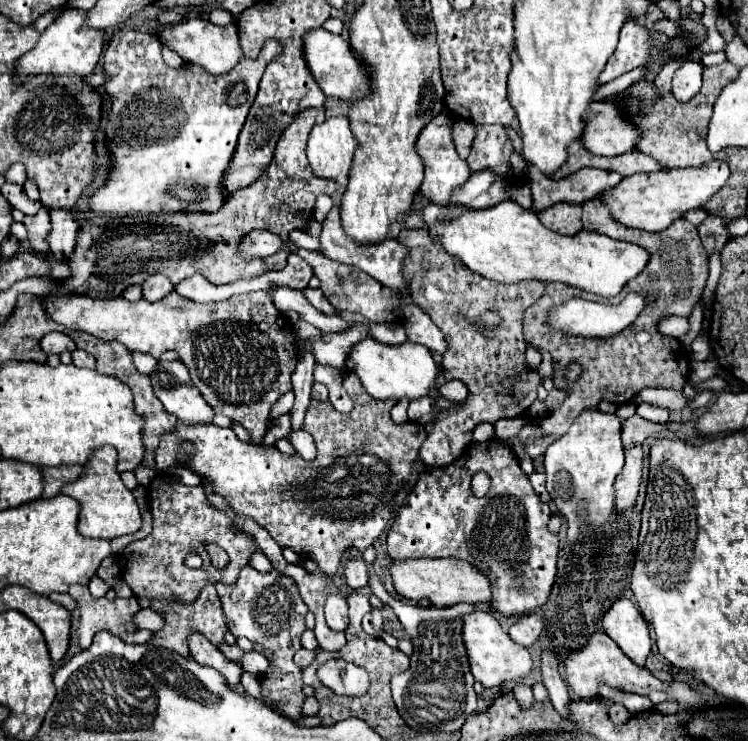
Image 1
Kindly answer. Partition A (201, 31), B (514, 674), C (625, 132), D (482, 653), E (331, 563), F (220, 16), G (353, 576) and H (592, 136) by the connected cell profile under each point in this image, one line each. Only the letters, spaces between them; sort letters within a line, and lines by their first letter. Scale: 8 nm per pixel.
A
B D
C H
E
F
G

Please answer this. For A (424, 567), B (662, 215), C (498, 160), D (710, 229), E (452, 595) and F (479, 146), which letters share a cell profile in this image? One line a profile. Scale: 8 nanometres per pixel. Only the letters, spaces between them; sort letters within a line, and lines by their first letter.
A E
B
C F
D

